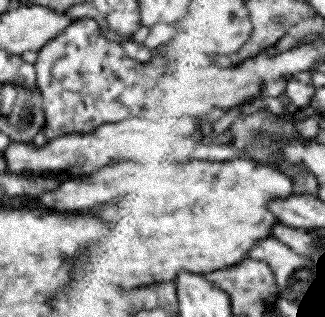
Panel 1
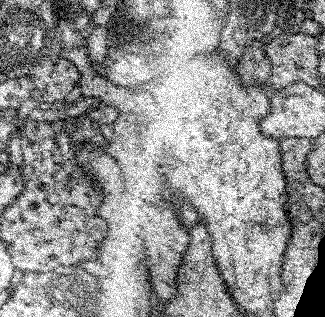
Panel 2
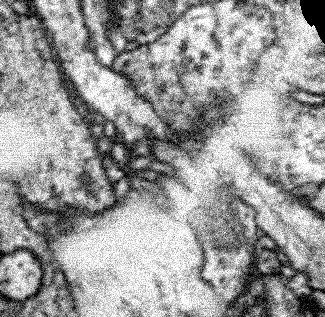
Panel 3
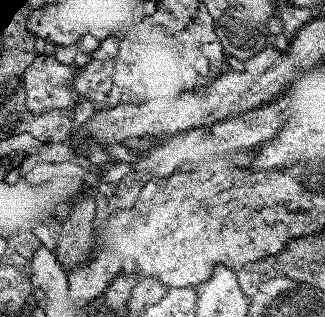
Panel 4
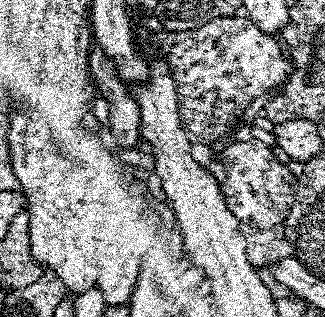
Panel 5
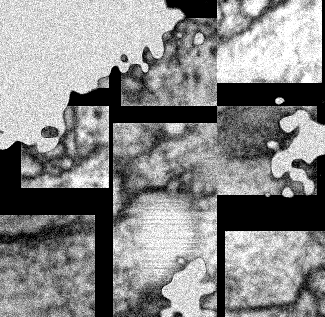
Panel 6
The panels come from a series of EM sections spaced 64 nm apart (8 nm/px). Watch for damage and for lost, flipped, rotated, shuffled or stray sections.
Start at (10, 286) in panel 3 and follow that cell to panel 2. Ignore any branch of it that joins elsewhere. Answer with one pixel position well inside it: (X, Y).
(299, 110)

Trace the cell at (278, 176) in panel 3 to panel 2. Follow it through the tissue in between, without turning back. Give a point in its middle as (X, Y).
(9, 94)

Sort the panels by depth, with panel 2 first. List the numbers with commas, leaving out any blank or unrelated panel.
2, 4, 1, 5, 6, 3

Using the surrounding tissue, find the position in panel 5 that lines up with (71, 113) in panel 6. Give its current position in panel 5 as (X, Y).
(181, 28)

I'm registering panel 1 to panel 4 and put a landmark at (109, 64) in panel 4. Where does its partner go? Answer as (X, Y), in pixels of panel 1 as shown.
(148, 63)

